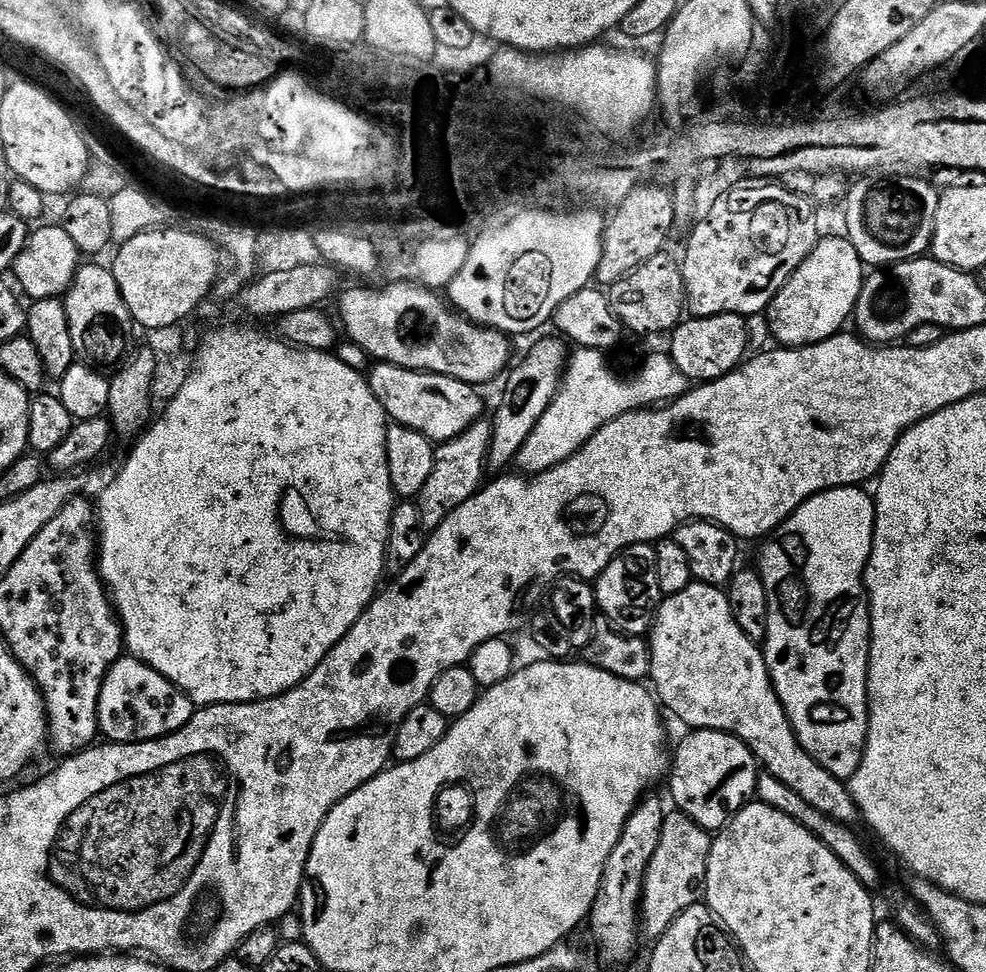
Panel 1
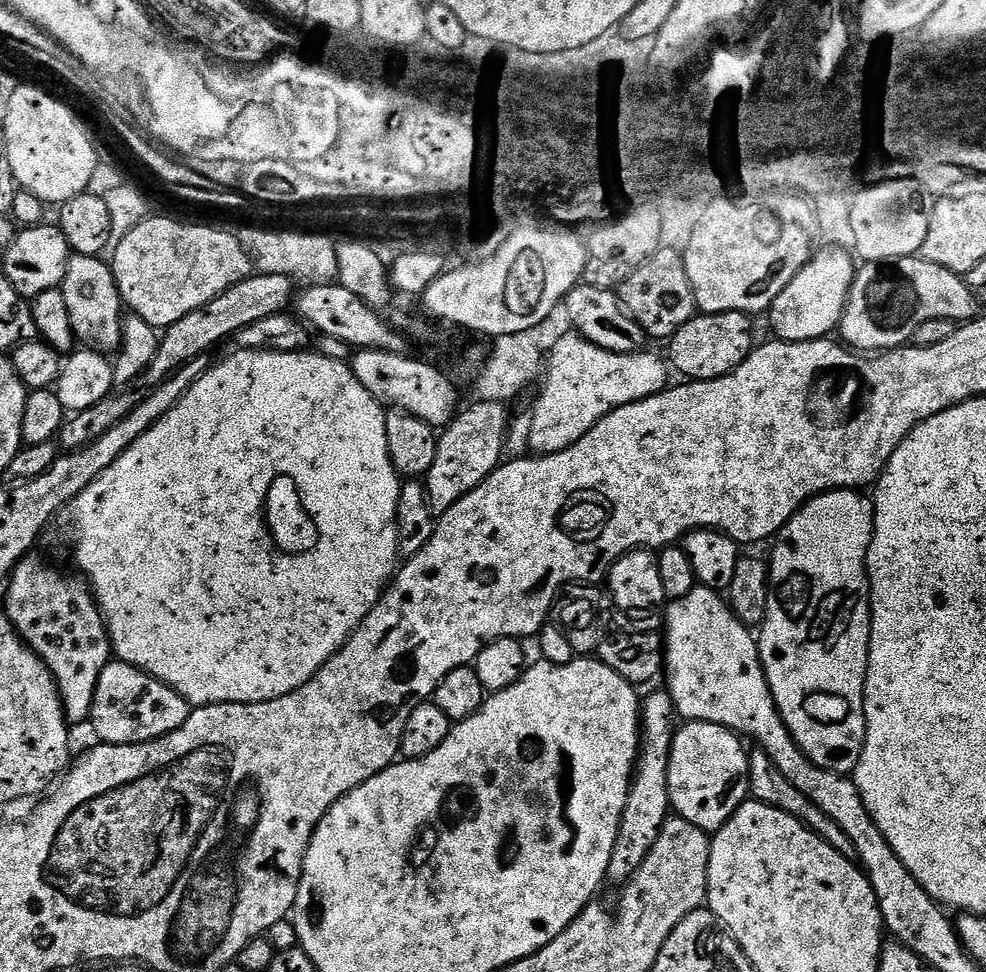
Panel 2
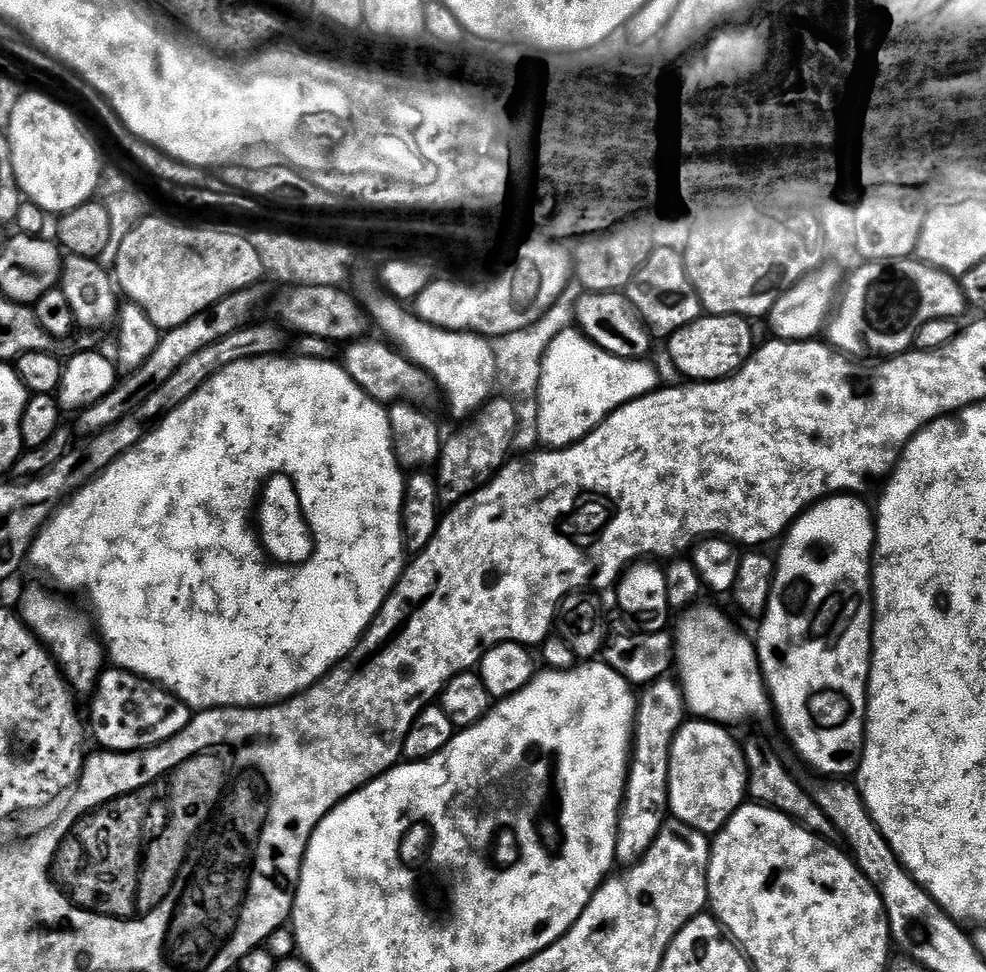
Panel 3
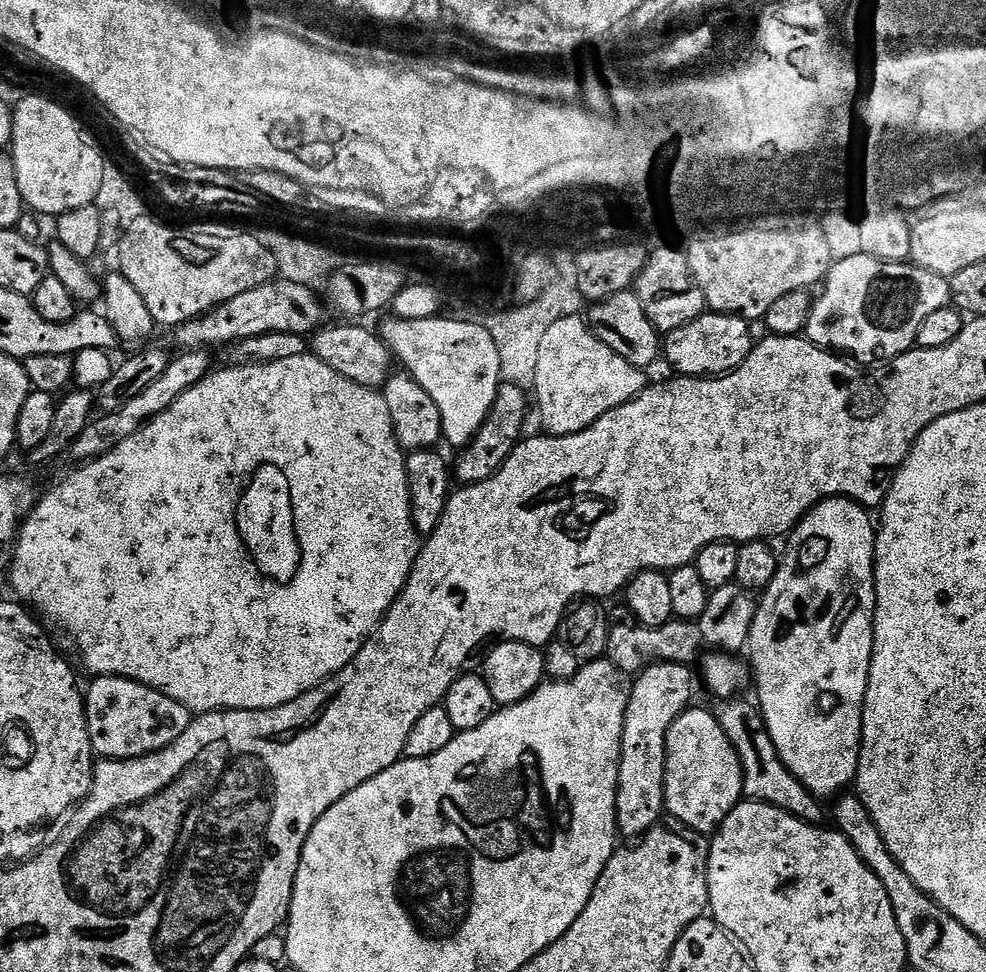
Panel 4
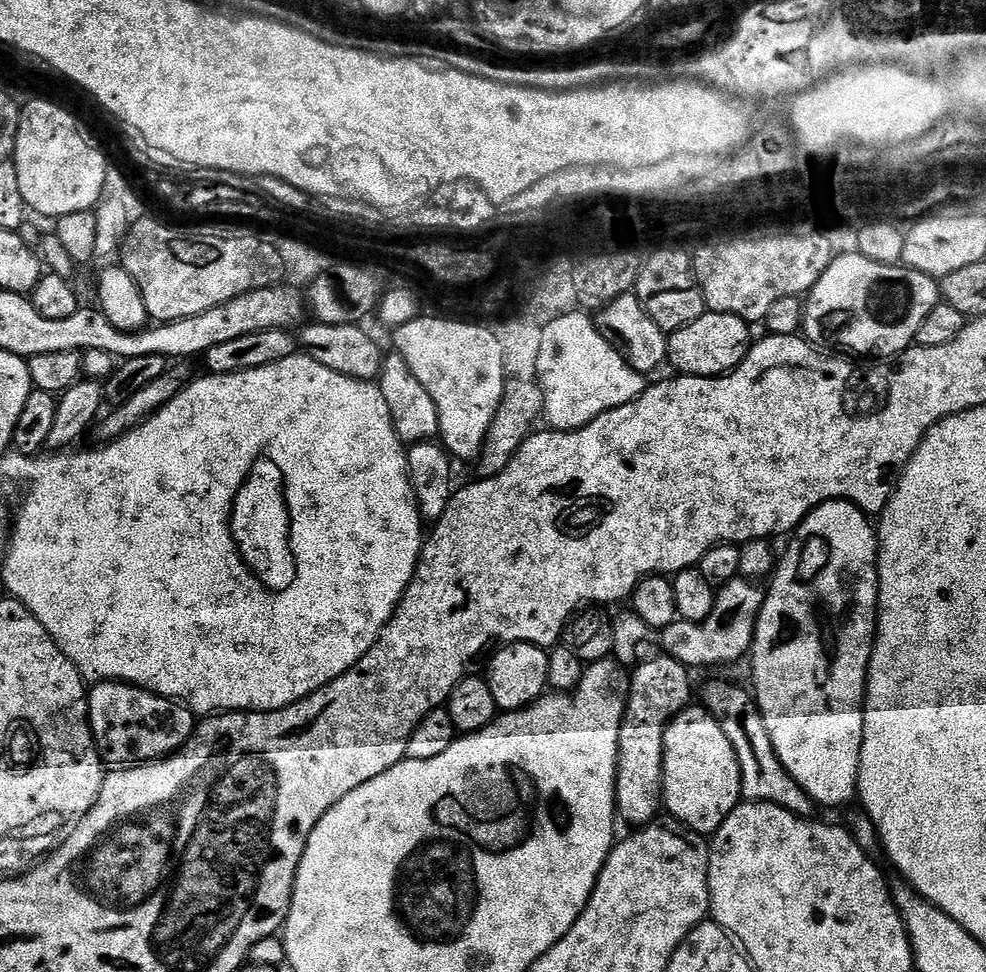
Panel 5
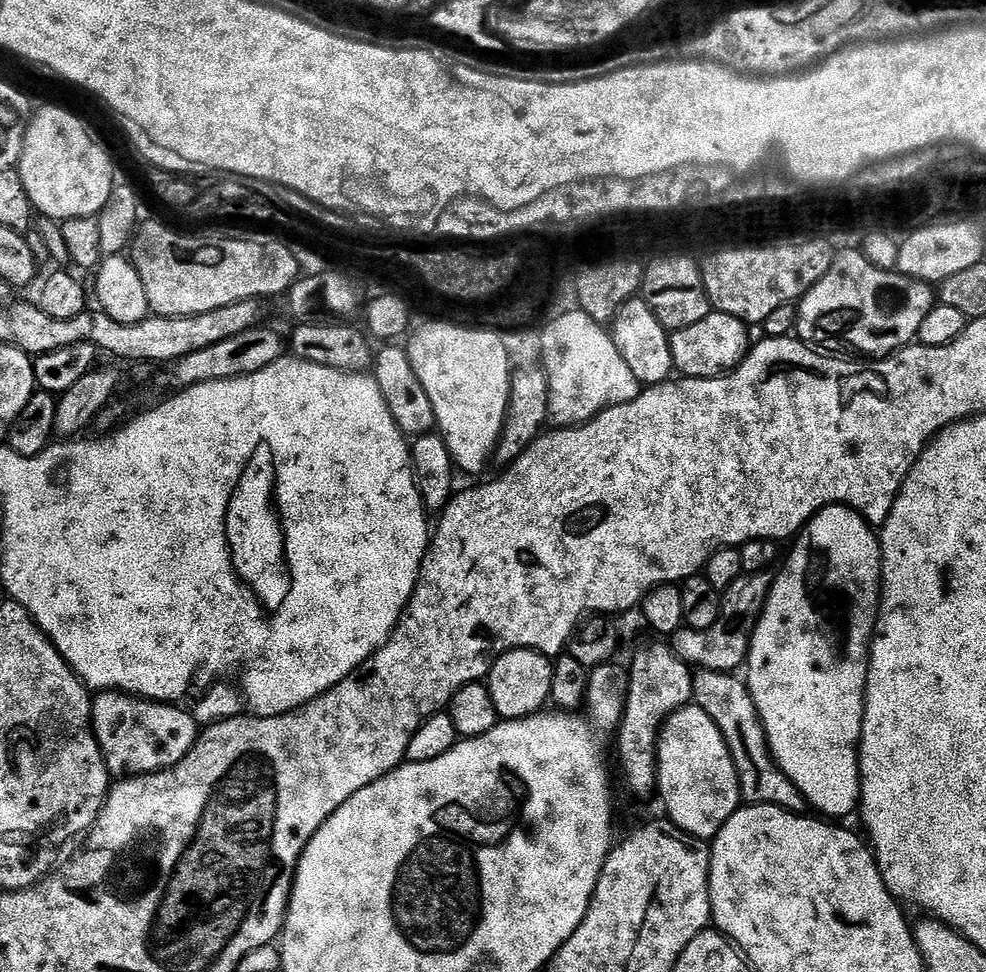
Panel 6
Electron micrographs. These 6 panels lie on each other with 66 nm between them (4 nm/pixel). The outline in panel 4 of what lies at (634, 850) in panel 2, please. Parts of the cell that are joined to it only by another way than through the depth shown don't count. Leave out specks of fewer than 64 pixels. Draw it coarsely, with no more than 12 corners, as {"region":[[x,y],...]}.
{"region":[[649,664],[620,739],[616,826],[661,823],[666,738],[692,700],[686,664]]}

